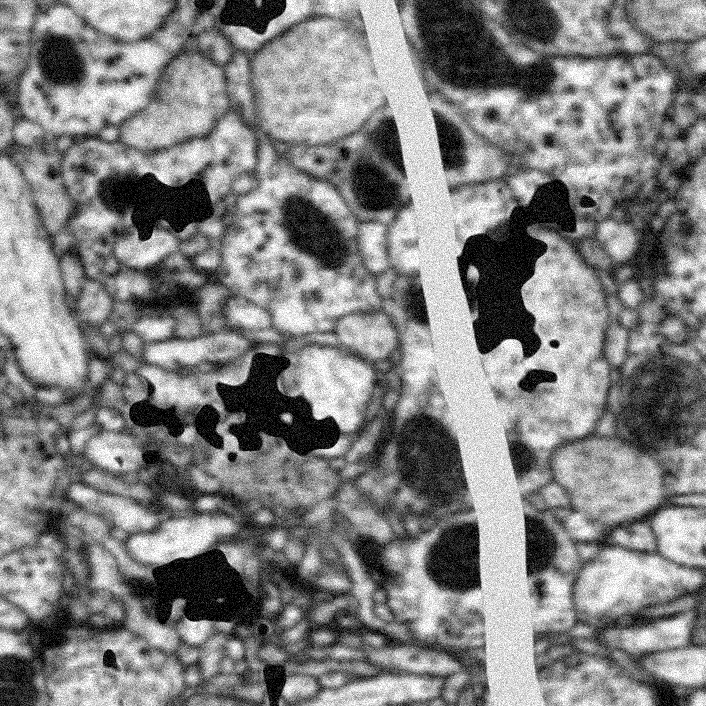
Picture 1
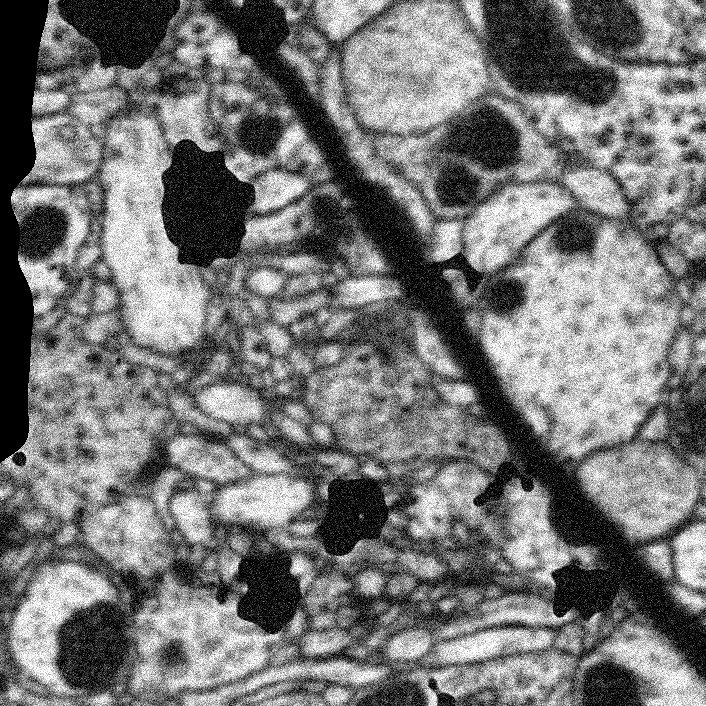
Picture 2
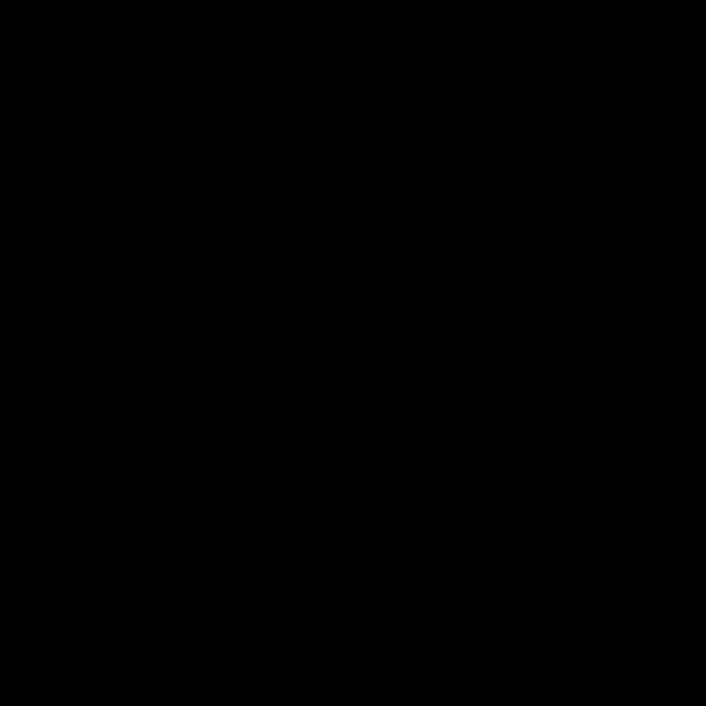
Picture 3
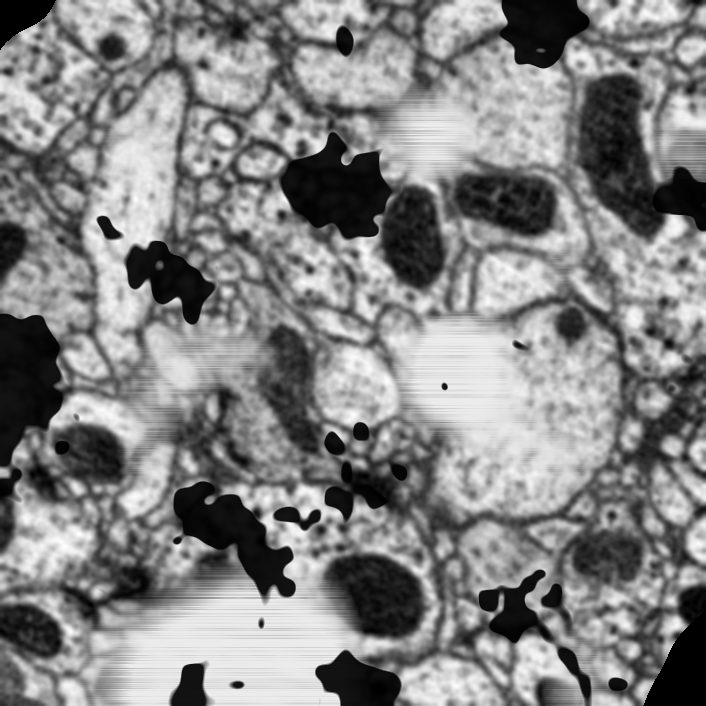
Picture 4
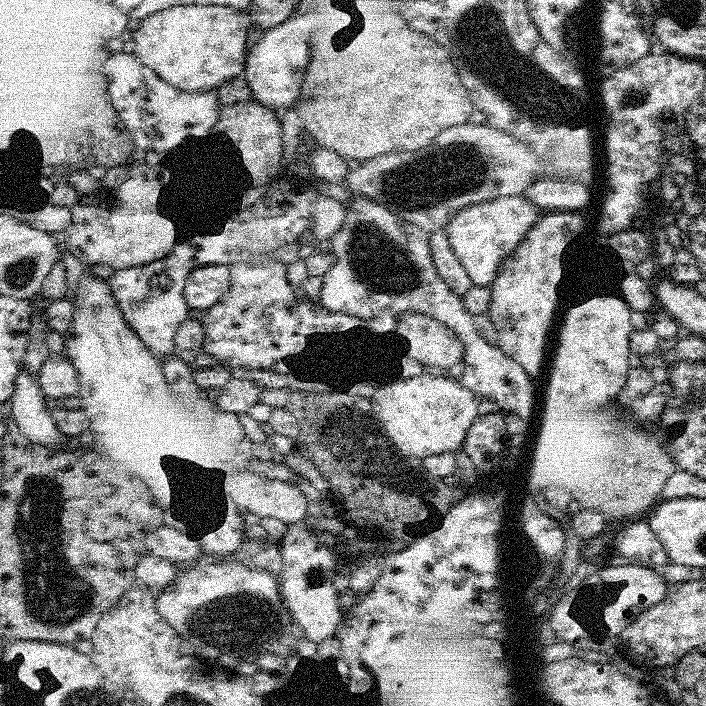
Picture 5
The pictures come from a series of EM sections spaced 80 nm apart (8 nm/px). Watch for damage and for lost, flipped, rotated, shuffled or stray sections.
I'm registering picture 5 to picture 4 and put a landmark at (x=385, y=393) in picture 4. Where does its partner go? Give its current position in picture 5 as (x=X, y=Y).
(x=452, y=399)

